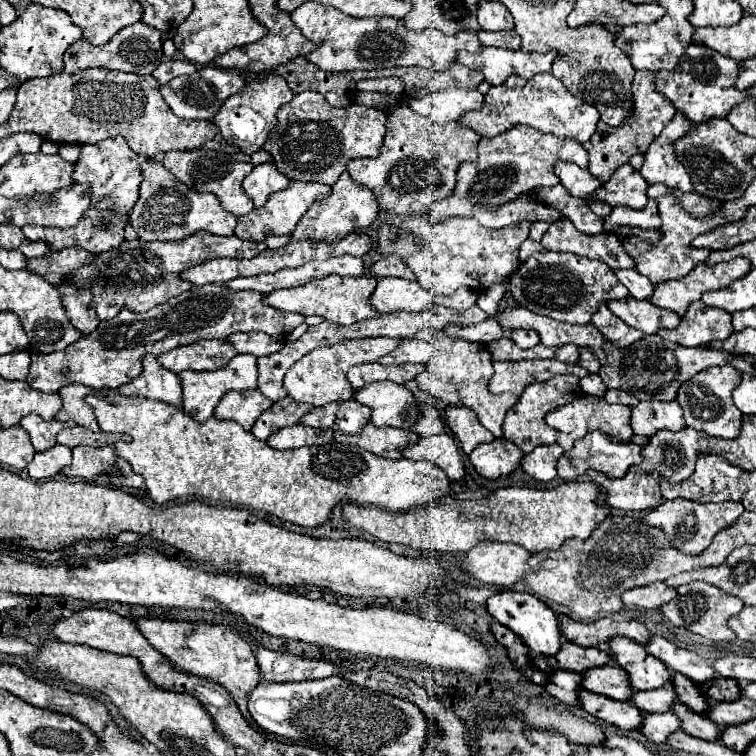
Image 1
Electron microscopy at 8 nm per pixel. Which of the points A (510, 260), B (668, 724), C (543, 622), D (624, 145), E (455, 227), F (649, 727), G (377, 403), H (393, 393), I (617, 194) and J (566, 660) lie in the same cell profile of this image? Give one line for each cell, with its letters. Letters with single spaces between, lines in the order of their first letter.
A E
B F
C
D
G H
I
J

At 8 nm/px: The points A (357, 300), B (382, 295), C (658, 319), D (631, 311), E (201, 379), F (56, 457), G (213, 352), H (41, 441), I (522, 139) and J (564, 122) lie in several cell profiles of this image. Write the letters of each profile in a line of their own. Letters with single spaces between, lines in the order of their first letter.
A
B
C D
E
F
G
H
I
J

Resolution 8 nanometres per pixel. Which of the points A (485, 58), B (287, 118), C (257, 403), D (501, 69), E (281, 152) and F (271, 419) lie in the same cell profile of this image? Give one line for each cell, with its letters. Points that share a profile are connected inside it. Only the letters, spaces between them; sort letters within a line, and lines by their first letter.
A D
B E
C
F

